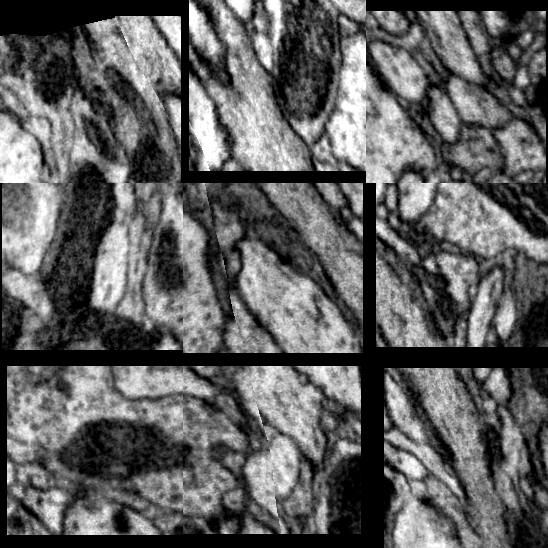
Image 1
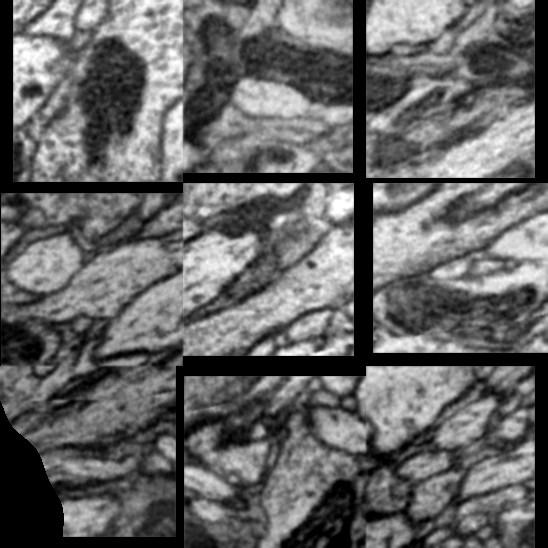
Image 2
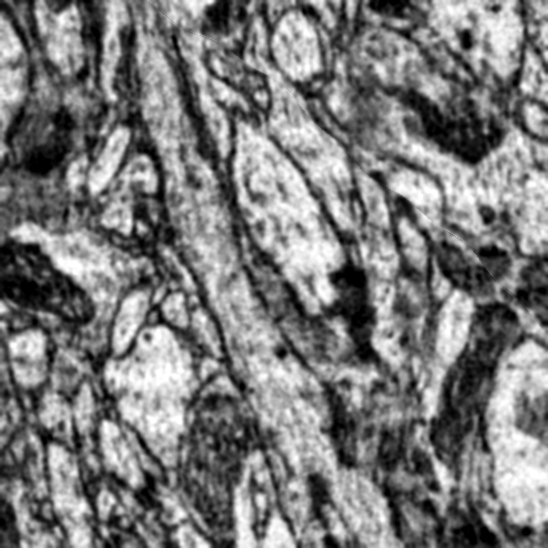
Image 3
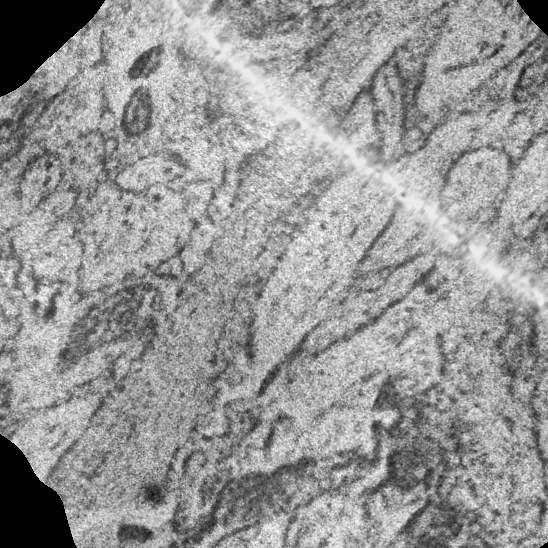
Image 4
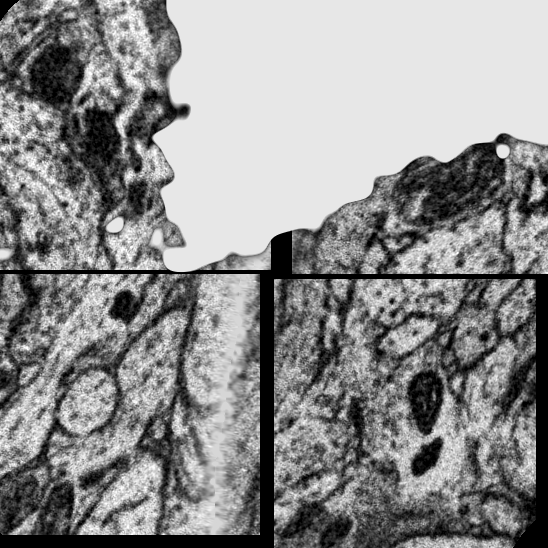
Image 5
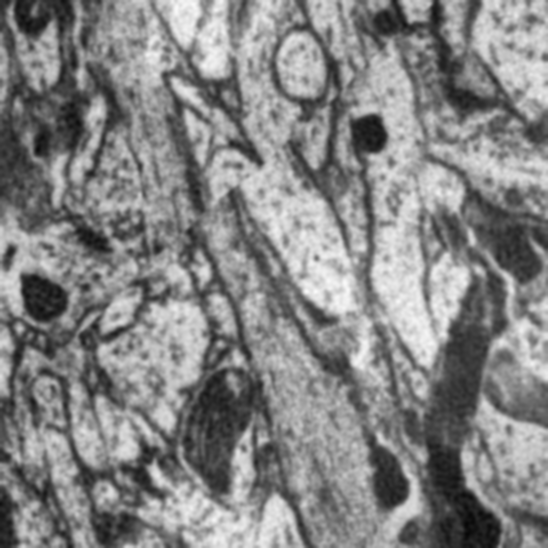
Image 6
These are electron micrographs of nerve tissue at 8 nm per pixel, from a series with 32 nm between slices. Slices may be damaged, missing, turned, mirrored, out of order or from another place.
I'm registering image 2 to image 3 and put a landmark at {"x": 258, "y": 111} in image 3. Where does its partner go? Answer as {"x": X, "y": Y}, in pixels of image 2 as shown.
{"x": 96, "y": 329}

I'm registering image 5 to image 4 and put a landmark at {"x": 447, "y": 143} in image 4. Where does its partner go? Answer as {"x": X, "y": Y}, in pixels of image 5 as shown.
{"x": 122, "y": 431}

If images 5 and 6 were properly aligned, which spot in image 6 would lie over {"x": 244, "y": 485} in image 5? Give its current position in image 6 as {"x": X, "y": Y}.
{"x": 123, "y": 103}

